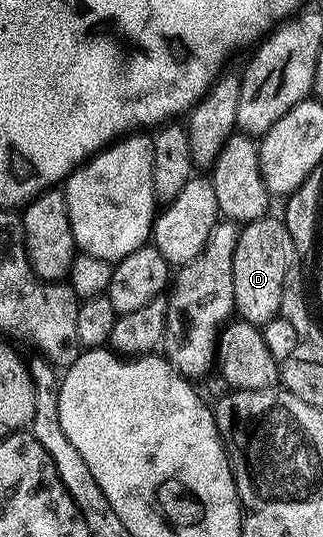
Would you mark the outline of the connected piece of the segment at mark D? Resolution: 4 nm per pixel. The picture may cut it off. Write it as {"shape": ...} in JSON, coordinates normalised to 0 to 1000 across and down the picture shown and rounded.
{"shape":[[[827,402],[759,415],[740,426],[731,477],[718,477],[718,536],[724,574],[746,598],[777,600],[808,611],[864,590],[879,551],[879,514],[892,507],[892,484],[901,479],[892,425],[870,404]]]}

